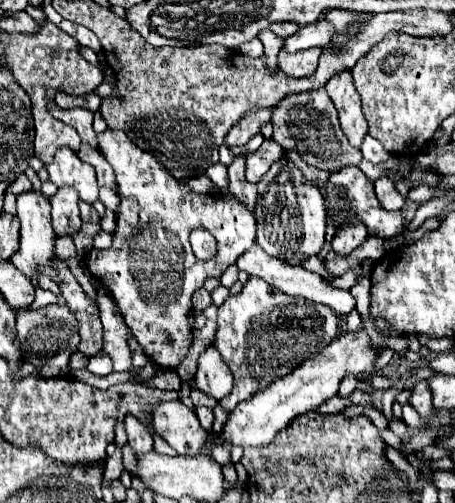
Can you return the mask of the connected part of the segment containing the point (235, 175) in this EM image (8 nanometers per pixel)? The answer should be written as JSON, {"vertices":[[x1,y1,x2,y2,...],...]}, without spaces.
{"vertices":[[234,155,232,163,228,165,228,177,230,177,228,191,234,199,244,203,246,207,254,207,258,199,258,191,256,191,256,185,246,181,244,177,244,161,246,161,244,155]]}

